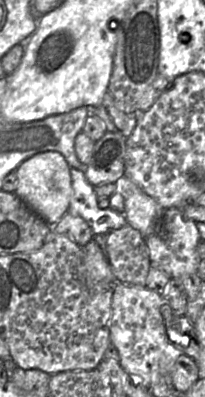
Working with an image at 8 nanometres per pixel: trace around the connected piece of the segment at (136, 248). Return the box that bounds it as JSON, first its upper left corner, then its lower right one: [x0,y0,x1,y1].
[105,224,151,286]

